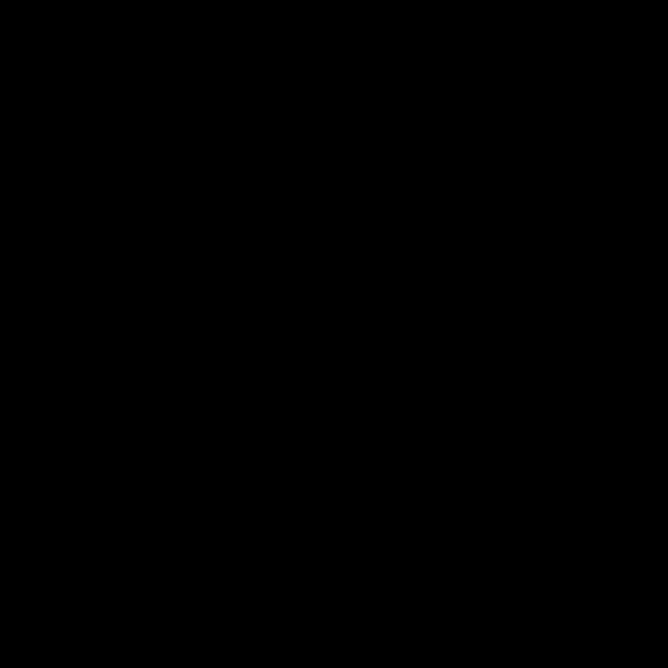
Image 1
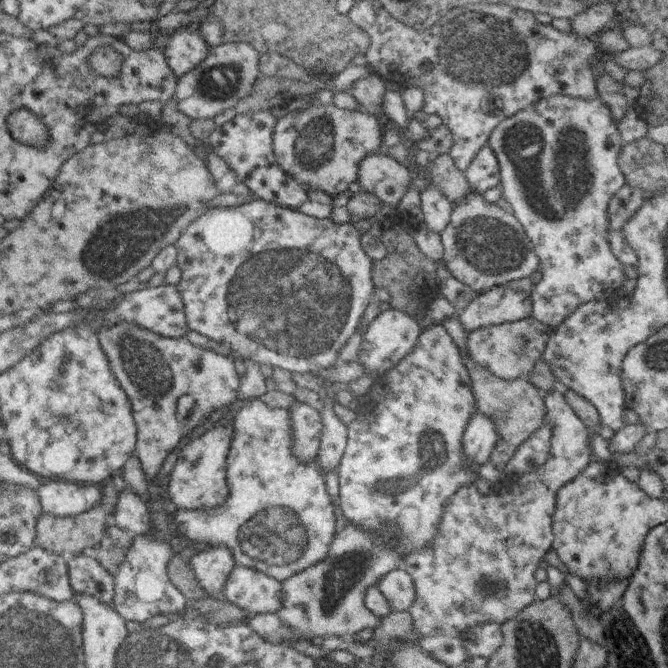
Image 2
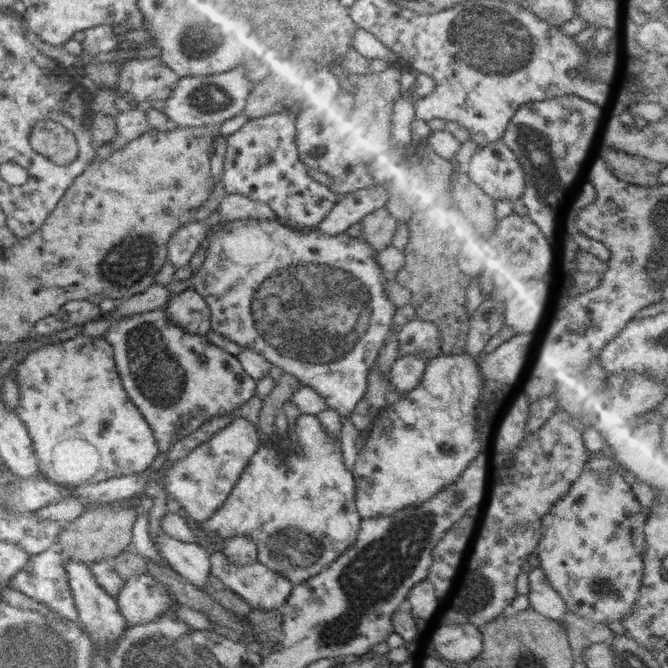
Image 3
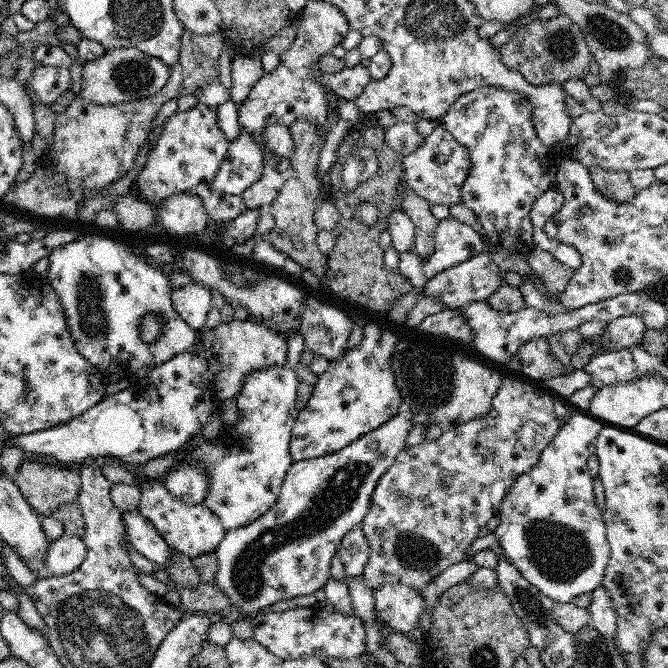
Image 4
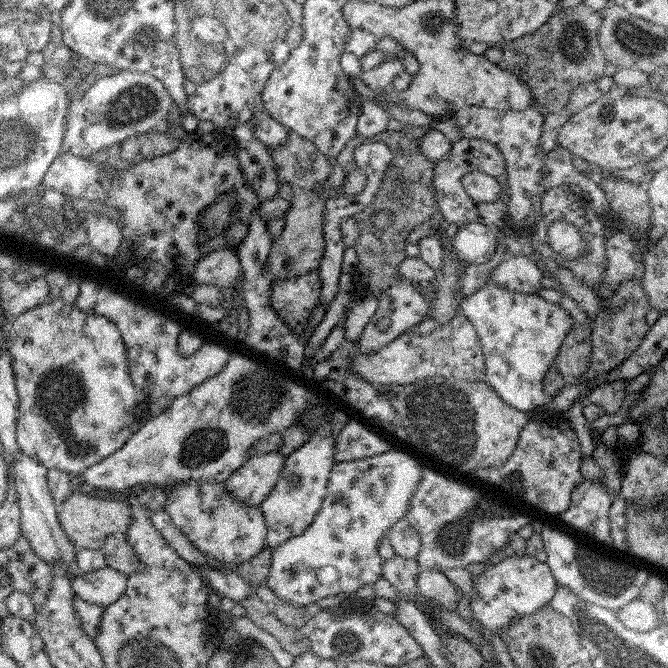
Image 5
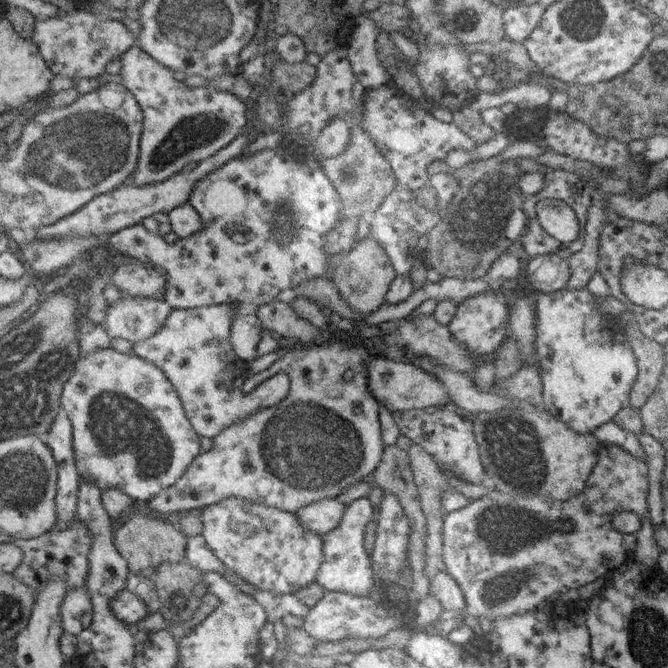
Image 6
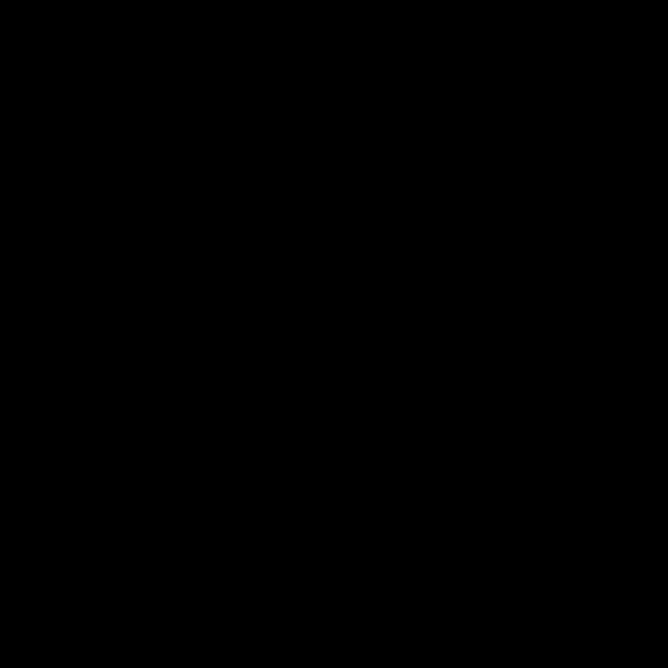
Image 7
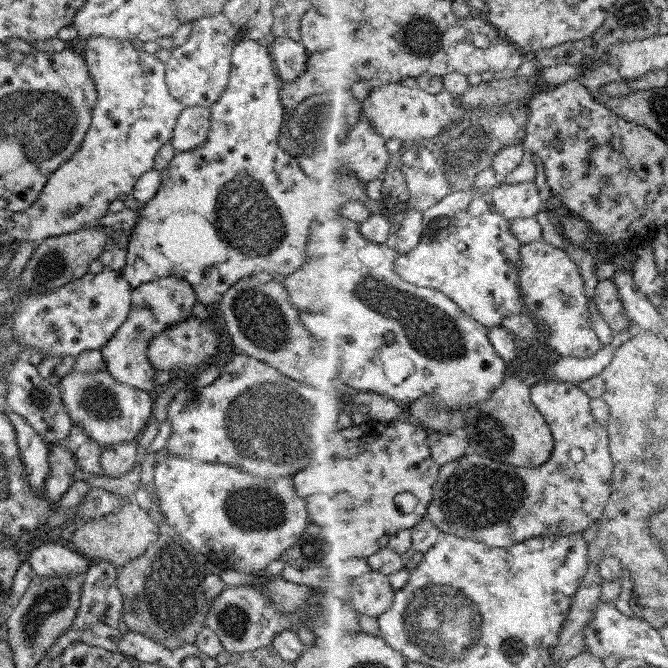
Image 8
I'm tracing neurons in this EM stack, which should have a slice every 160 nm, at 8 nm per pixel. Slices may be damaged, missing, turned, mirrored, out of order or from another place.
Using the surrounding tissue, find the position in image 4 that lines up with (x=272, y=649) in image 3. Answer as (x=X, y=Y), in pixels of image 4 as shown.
(x=199, y=608)

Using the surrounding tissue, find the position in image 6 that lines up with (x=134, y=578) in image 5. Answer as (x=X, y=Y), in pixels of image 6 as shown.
(x=181, y=609)

